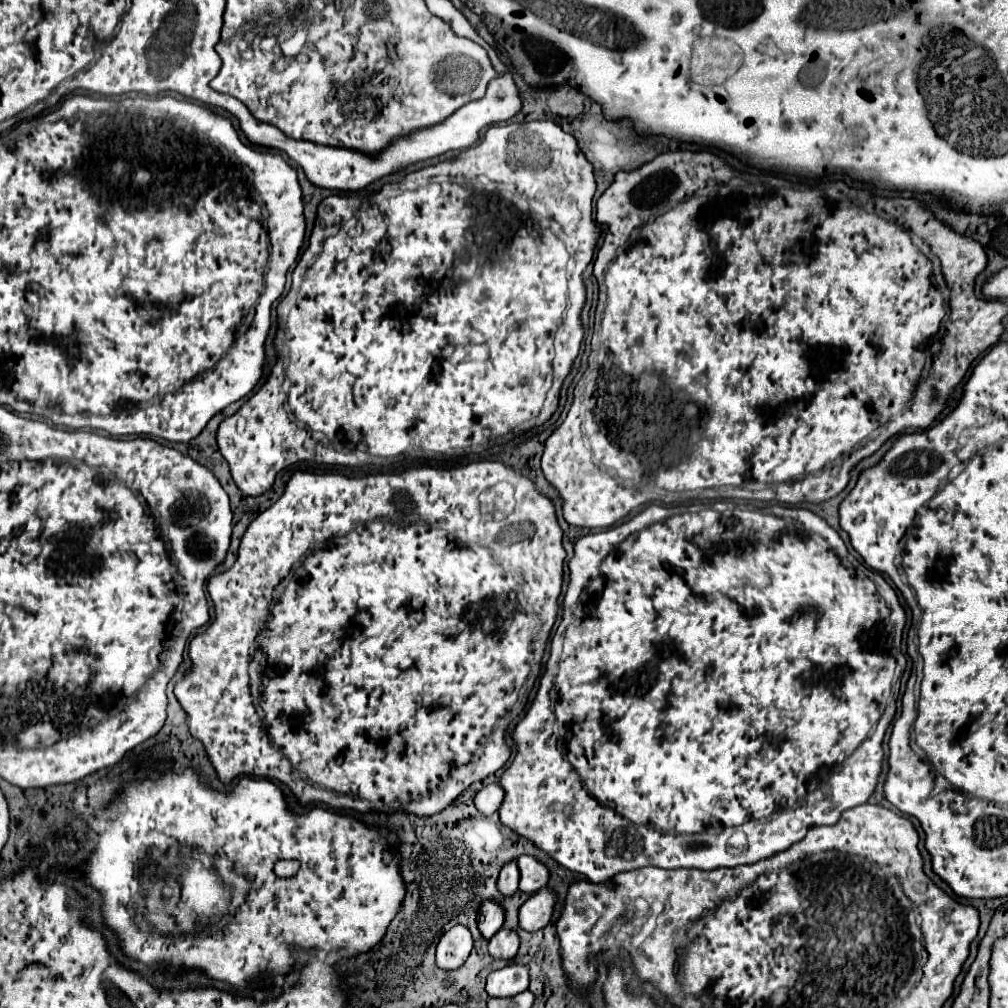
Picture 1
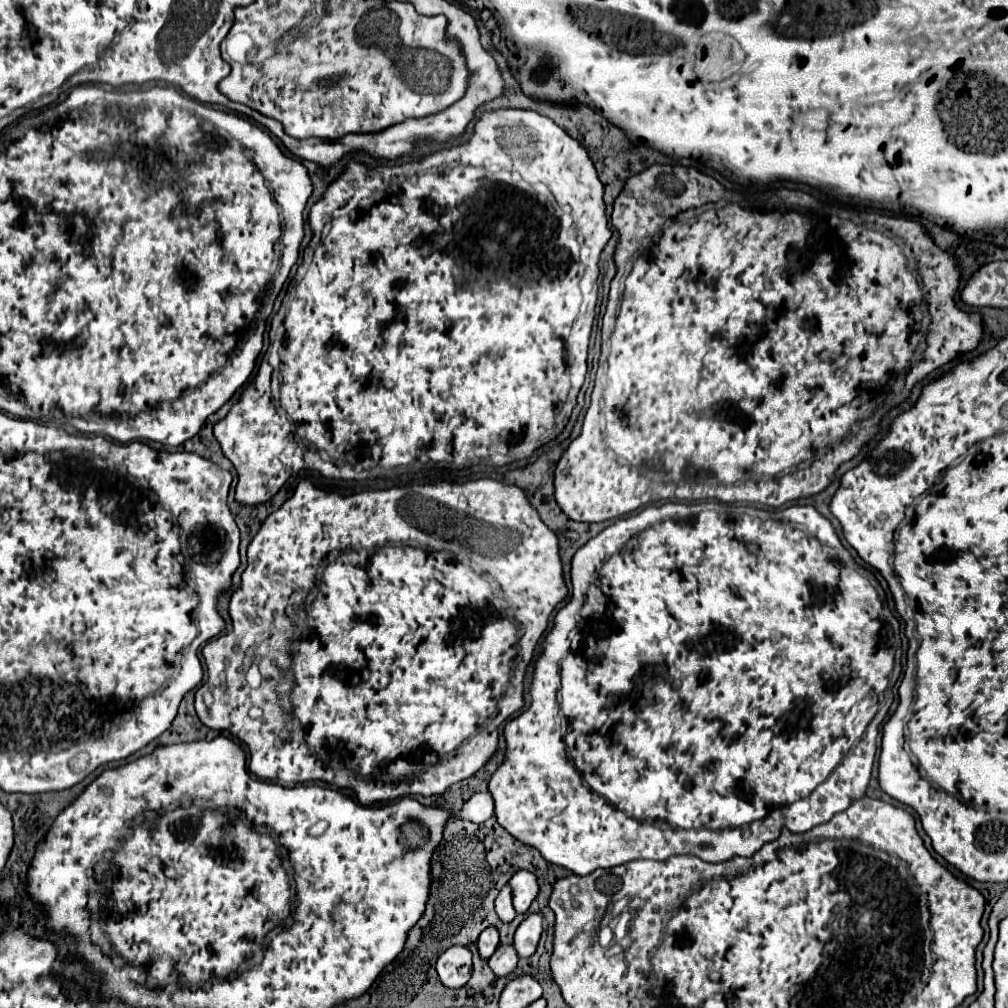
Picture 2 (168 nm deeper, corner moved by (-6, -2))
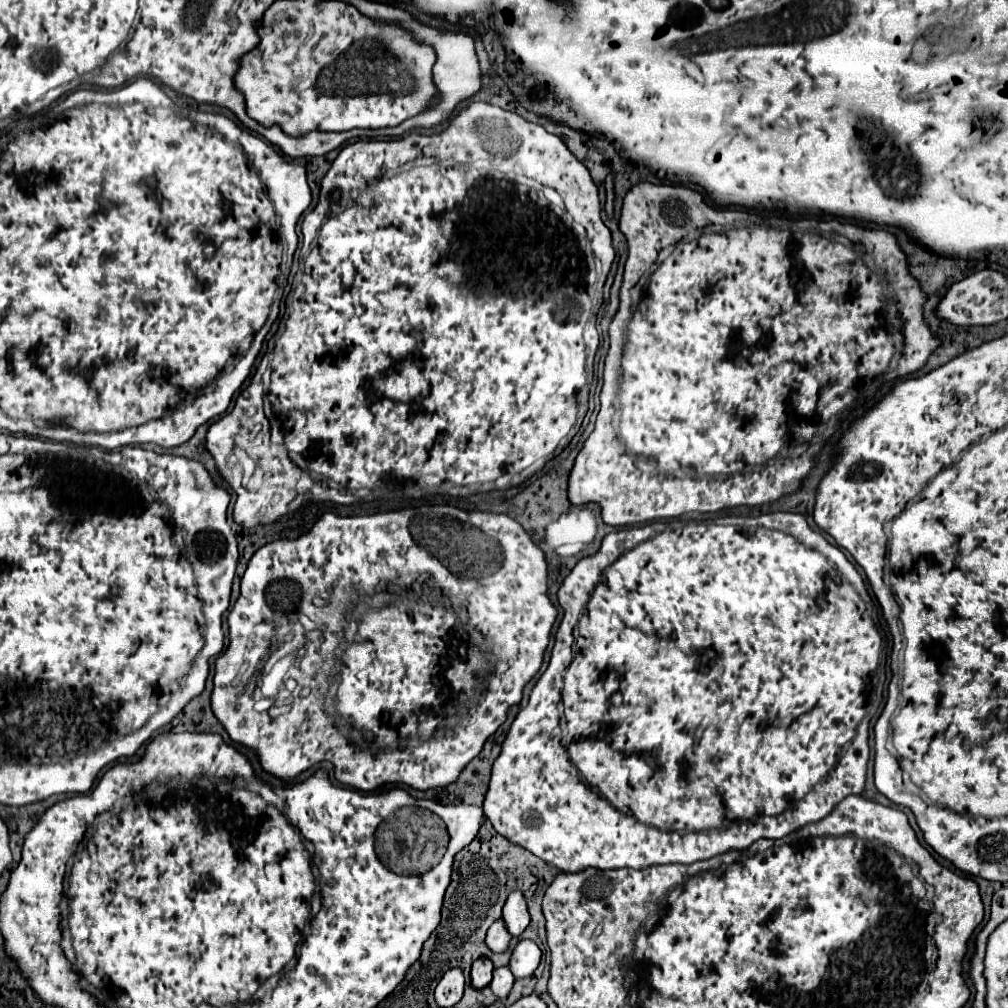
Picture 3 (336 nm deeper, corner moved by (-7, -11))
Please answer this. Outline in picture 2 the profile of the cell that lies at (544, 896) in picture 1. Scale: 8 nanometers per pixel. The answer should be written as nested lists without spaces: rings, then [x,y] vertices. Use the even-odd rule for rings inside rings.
[[[530,914],[514,934],[514,948],[520,958],[528,958],[536,952],[542,936],[542,914]]]

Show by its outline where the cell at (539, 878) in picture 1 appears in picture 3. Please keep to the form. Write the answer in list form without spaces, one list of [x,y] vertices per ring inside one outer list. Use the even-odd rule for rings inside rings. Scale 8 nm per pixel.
[[[515,891],[507,897],[507,903],[503,907],[503,919],[513,937],[519,937],[525,931],[525,927],[529,925],[529,911],[523,893]]]

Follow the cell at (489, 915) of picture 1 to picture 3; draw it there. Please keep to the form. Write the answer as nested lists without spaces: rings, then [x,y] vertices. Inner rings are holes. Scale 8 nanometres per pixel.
[[[479,957],[479,961],[473,963],[471,967],[471,983],[481,989],[487,987],[491,983],[491,975],[493,975],[493,963],[489,957]]]

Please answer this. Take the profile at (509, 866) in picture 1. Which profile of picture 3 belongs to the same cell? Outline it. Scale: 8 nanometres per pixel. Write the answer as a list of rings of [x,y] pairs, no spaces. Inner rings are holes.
[[[497,919],[487,931],[487,947],[491,951],[501,953],[501,951],[507,949],[509,941],[511,941],[511,933],[507,933],[507,927],[503,925],[503,919]]]

